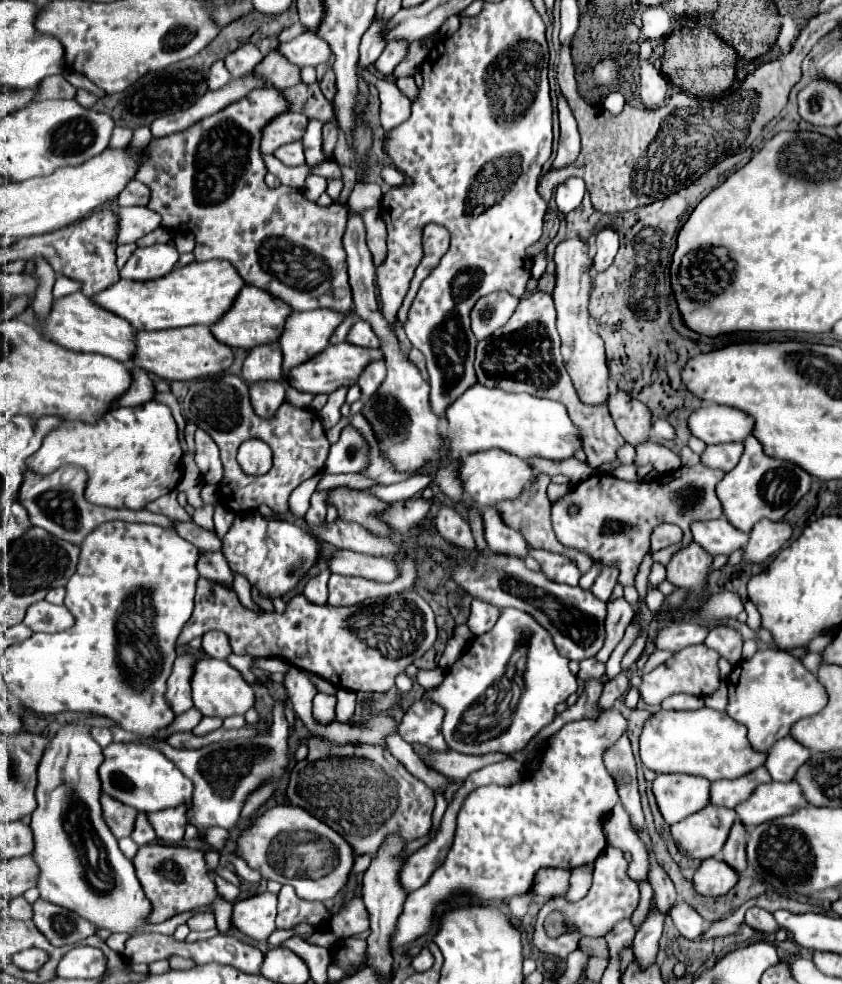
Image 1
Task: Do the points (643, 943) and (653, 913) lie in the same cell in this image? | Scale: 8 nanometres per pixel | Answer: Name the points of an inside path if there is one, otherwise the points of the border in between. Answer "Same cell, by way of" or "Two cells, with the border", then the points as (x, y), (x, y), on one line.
Same cell, by way of (654, 936)

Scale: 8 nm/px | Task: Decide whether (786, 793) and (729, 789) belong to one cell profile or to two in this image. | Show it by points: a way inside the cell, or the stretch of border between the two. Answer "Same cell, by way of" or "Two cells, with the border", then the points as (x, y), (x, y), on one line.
Two cells, with the border (735, 808), (736, 806), (738, 806), (739, 803), (745, 802), (752, 794), (754, 794), (758, 786), (761, 786), (765, 783), (772, 783), (773, 781)

